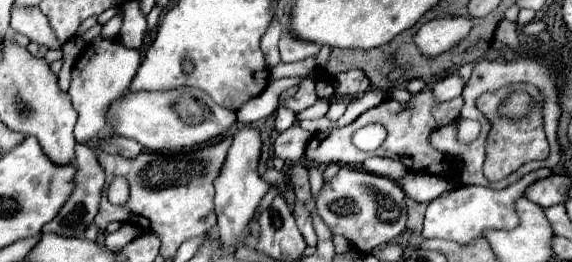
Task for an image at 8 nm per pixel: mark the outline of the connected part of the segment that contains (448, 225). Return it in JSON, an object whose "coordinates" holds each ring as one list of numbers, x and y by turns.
{"coordinates":[[536,169,526,173,520,181,514,185,502,189,502,191,492,191,488,187,478,187,478,185,468,185,468,187,458,187,444,197,438,197,430,201,424,217,424,237,440,237,440,239,450,239,456,243,470,243,472,239,480,237,484,229,512,229,518,225,518,217,514,213,514,201,524,195,524,189,532,185,534,181,548,177,552,171,550,169]]}

